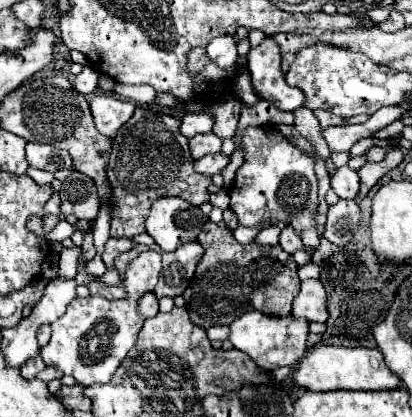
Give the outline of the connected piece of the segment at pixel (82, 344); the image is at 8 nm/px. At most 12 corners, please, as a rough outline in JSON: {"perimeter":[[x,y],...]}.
{"perimeter":[[160,253],[128,263],[128,295],[76,297],[50,325],[44,363],[108,383],[138,339],[138,301]]}

